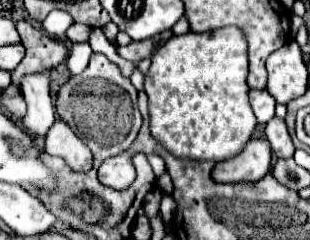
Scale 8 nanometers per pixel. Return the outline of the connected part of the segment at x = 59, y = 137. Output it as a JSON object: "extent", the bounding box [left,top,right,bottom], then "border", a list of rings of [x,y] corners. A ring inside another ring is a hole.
{"extent":[44,117,92,171],"border":[[[58,117],[50,131],[46,133],[46,145],[44,151],[48,155],[58,155],[66,159],[66,163],[74,171],[90,171],[92,169],[92,153],[88,145],[76,137],[76,133]]]}

